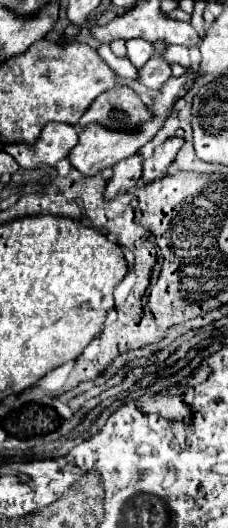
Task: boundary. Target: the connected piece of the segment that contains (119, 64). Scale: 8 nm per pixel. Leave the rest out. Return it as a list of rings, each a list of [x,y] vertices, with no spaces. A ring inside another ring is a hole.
[[[104,44],[98,52],[100,52],[102,60],[104,60],[104,62],[106,62],[118,76],[128,78],[128,80],[136,80],[136,76],[140,74],[140,68],[134,66],[128,58],[118,58],[118,56],[114,56],[114,52],[110,50],[108,44]]]

